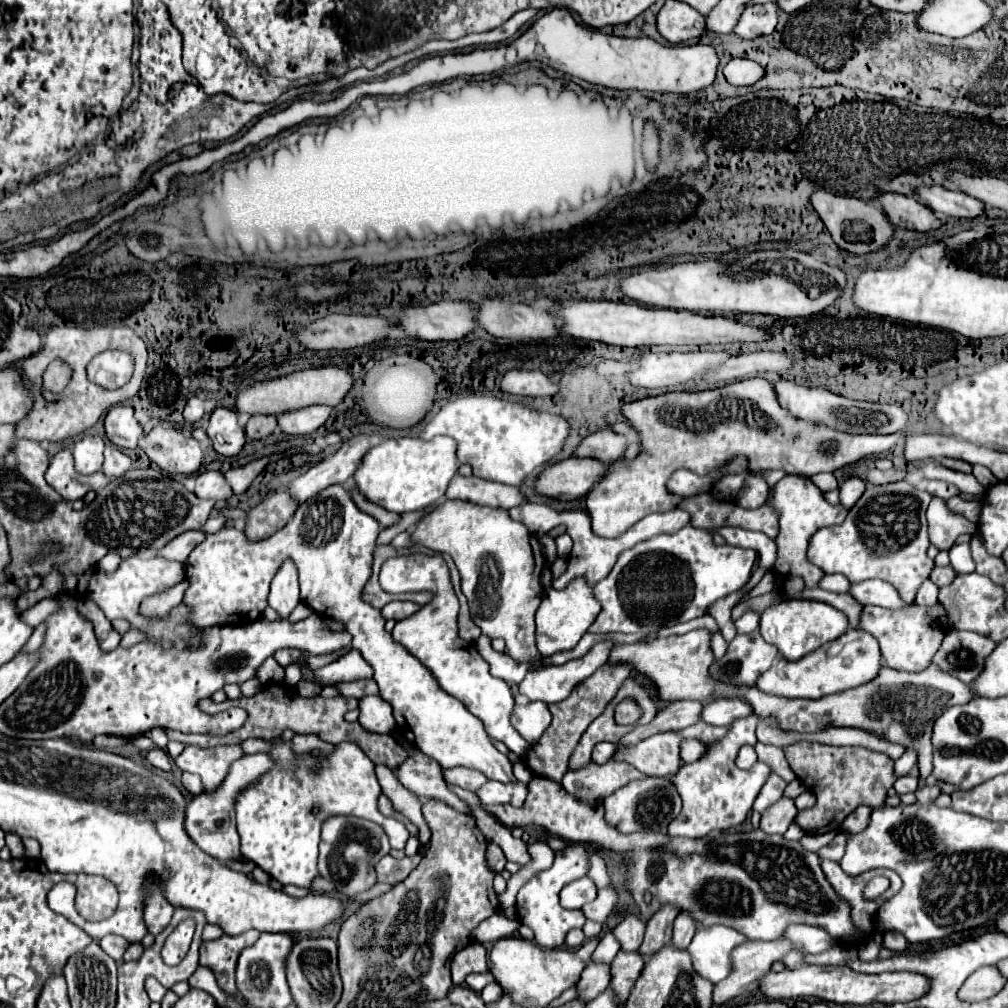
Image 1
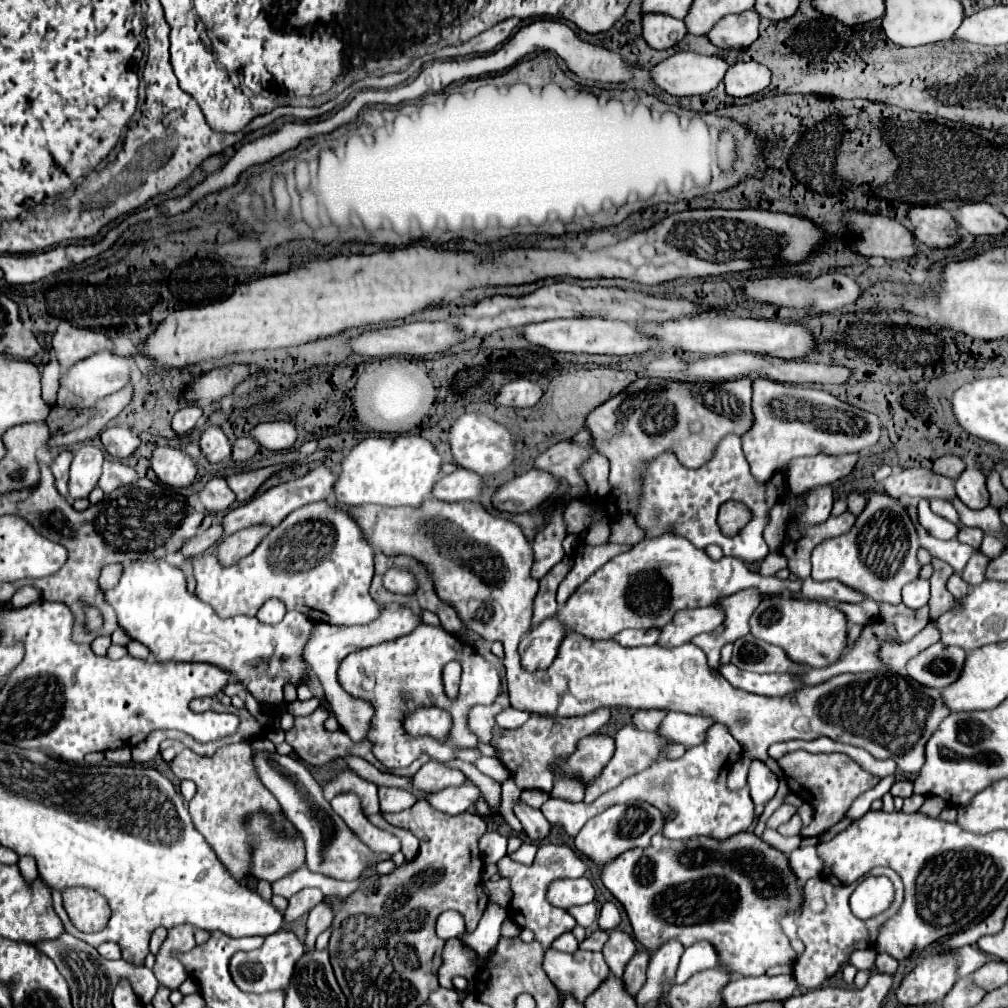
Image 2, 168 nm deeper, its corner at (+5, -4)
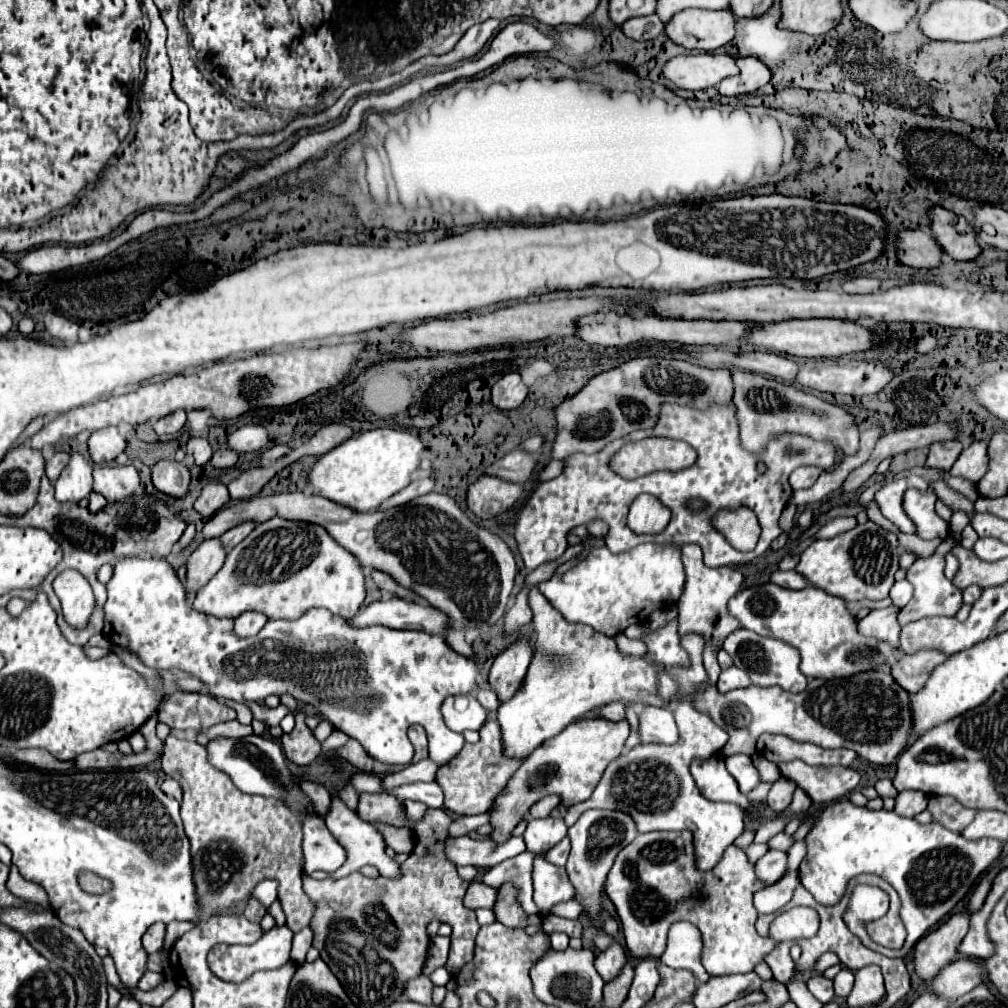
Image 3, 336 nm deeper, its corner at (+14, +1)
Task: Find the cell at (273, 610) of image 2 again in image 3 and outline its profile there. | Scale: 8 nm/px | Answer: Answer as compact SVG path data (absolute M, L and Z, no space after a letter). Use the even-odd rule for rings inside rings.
M247 611L245 615L239 615L233 621L233 633L237 637L253 637L263 629L265 623L267 623L265 615L259 615L255 611Z

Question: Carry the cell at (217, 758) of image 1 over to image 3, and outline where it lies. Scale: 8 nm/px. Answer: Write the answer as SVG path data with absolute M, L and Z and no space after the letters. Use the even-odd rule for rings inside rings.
M169 735L163 745L161 763L165 775L179 781L183 787L181 819L191 843L193 879L203 909L201 919L209 919L213 911L223 911L237 901L249 899L259 881L275 879L279 883L277 899L287 915L287 927L293 933L307 927L315 903L301 887L301 819L297 819L285 803L277 803L277 799L239 791L225 773L209 765L205 747L195 741Z

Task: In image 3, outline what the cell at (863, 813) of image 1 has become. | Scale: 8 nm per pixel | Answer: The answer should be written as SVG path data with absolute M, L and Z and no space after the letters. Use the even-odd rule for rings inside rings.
M804 839L801 841L795 842L790 849L787 851L788 860L787 860L787 870L785 873L791 873L791 871L796 871L799 868L803 857L807 853L807 847L805 845Z

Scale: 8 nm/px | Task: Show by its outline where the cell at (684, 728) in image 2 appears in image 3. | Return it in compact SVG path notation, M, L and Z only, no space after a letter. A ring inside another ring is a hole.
M647 705L639 717L637 731L641 743L675 743L679 737L673 713L665 707Z

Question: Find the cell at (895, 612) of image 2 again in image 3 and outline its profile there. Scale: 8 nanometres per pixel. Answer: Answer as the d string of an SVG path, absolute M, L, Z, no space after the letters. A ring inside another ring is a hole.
M949 535L939 547L937 551L927 557L927 559L917 559L909 569L907 569L907 581L913 585L913 597L911 601L901 609L899 613L899 623L905 625L909 621L917 621L917 619L923 619L923 617L937 617L937 615L945 615L945 617L955 617L957 611L961 609L963 605L963 597L961 597L961 591L943 575L943 567L945 567L945 553L951 551L953 545L959 543L959 535Z

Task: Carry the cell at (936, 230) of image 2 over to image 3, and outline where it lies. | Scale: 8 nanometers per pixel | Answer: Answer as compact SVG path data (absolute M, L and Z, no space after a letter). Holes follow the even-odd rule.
M935 207L931 211L931 219L935 239L947 255L957 261L973 261L981 255L977 233L965 217L955 215L953 211L947 211L943 207Z

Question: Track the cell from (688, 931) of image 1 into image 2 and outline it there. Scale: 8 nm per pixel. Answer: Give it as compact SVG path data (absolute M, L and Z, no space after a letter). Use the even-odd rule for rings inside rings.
M668 940L666 944L662 944L662 948L654 952L648 964L648 980L636 994L636 1002L640 1006L646 1006L648 1002L658 1000L662 996L662 990L668 984L672 984L682 952L684 952L684 946L678 940Z

